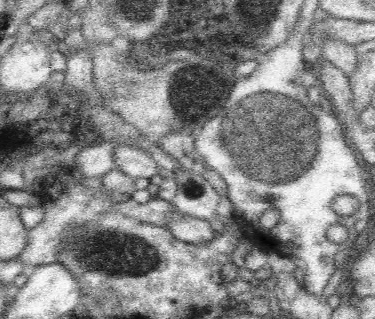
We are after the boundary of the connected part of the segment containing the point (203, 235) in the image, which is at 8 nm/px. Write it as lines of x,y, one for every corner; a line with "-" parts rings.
175,214
170,219
166,228
175,239
195,245
210,242
216,234
216,231
211,228
209,220
180,216
179,214

